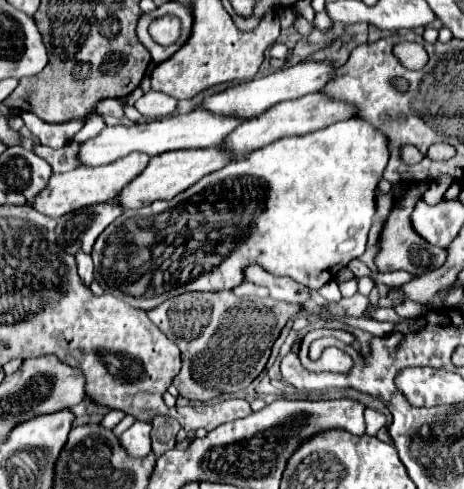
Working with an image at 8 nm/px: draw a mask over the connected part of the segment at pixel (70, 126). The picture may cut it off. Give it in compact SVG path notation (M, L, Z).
M22 112L22 118L24 118L28 130L40 140L40 144L50 146L50 148L62 148L84 126L82 120L66 122L66 124L48 124L30 112Z

